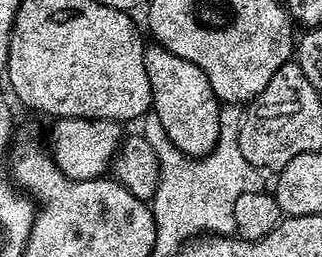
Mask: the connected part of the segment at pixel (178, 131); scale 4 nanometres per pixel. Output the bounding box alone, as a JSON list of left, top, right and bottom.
[143,42,221,158]

